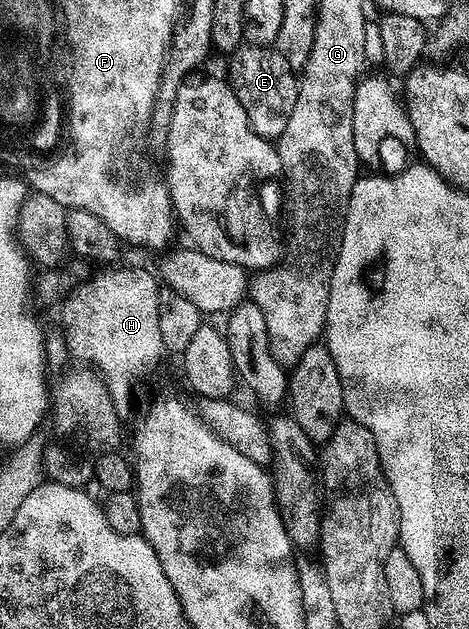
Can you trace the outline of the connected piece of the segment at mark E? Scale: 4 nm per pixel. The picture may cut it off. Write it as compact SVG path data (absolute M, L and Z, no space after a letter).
M253 43L242 44L233 52L229 61L228 81L235 90L235 96L242 103L251 128L260 137L279 139L286 128L286 122L289 121L294 103L297 102L299 79L295 69L292 69L285 56L275 47Z

